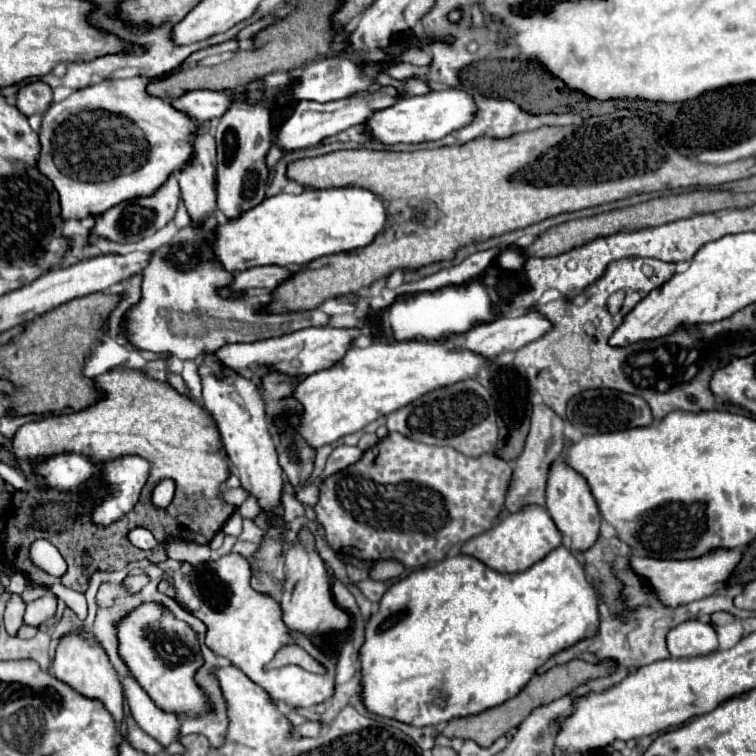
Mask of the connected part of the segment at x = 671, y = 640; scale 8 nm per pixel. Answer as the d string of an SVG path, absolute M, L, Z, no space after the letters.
M687 620L667 634L667 646L673 658L707 656L719 648L717 632L711 624L701 620Z

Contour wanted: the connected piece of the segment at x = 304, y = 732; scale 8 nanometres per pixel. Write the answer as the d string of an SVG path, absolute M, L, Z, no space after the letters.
M307 720L305 724L293 726L295 732L301 732L301 736L319 736L323 732L323 722L319 720Z

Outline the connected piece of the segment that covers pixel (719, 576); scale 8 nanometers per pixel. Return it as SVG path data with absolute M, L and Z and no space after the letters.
M715 548L707 554L703 554L699 558L691 558L691 560L657 560L657 558L649 558L649 556L633 556L631 566L637 574L641 574L643 578L649 580L649 584L657 590L657 594L665 606L679 606L679 604L703 600L703 598L723 590L733 574L733 570L741 562L741 558L743 558L743 550Z

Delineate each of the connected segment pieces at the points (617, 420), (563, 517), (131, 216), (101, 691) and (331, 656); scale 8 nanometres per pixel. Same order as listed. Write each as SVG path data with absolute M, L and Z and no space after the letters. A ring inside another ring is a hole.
M585 390L583 394L577 394L569 406L567 406L567 422L581 430L583 434L605 434L605 432L617 432L617 430L629 430L639 426L649 426L653 422L651 408L643 398L633 394L623 394L617 390Z
M563 460L553 462L549 468L549 478L547 478L547 510L549 516L555 520L557 528L563 532L563 536L569 536L573 540L573 550L587 550L593 546L593 542L599 536L599 524L601 516L595 504L595 498L589 490L589 484L585 478L575 472L571 466L567 466Z
M175 174L153 194L147 198L135 198L135 200L127 200L125 204L121 202L119 206L113 206L111 210L99 214L95 218L95 228L93 234L99 238L105 238L109 242L117 242L117 244L135 244L151 234L155 234L159 228L163 228L169 220L173 220L175 212L177 212L177 204L179 204L181 192L179 192L179 184Z
M75 630L61 636L51 670L59 680L67 682L73 690L79 690L79 694L101 700L117 722L123 720L123 690L121 690L119 674L113 668L105 648L97 642L91 630Z
M227 554L219 560L203 562L193 568L191 584L195 586L197 596L201 596L201 608L195 612L199 620L207 626L207 646L231 660L241 668L253 682L263 686L275 702L285 702L295 708L309 708L329 700L335 694L335 672L337 672L337 648L319 648L301 632L289 630L283 622L281 602L269 594L257 592L251 588L251 566L249 560L241 554ZM299 644L321 664L327 664L327 674L311 674L301 666L287 664L281 668L269 668L269 662L283 646Z

